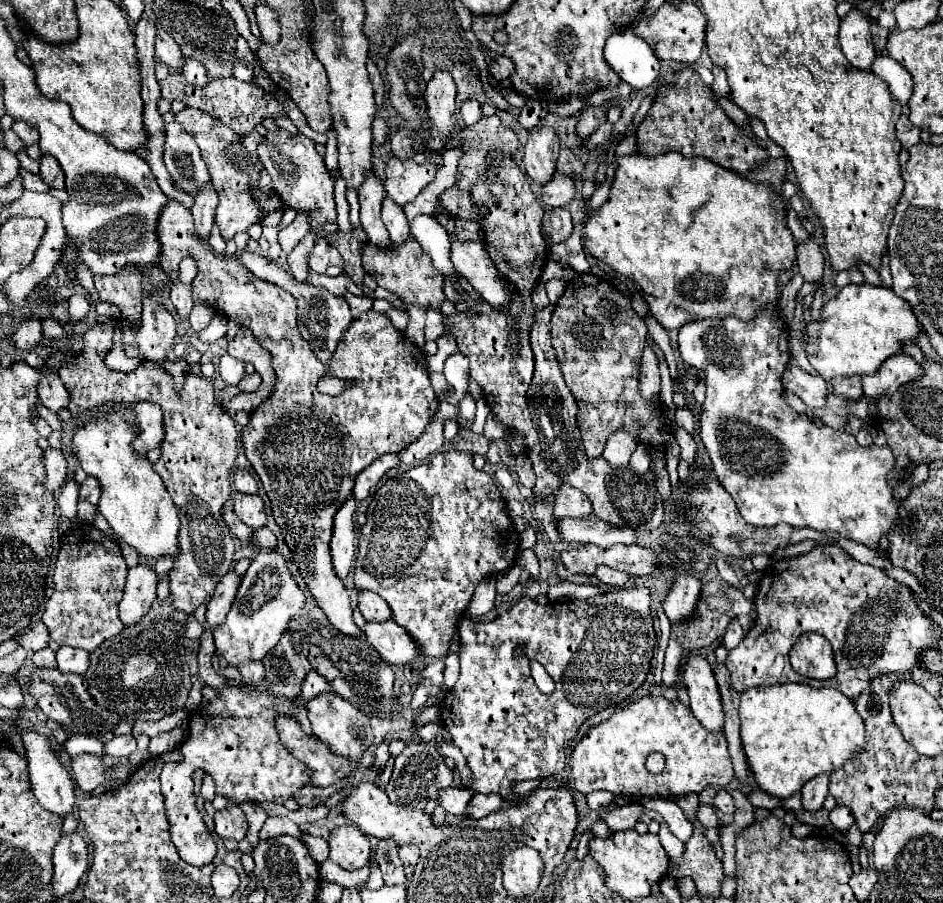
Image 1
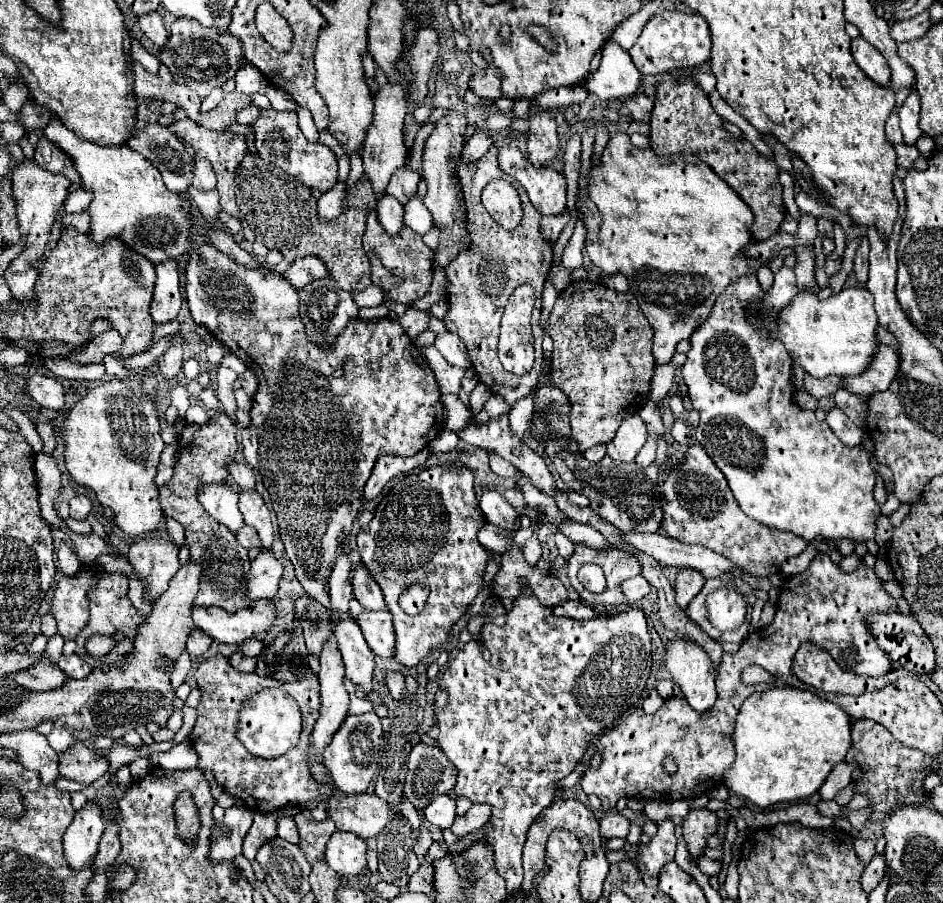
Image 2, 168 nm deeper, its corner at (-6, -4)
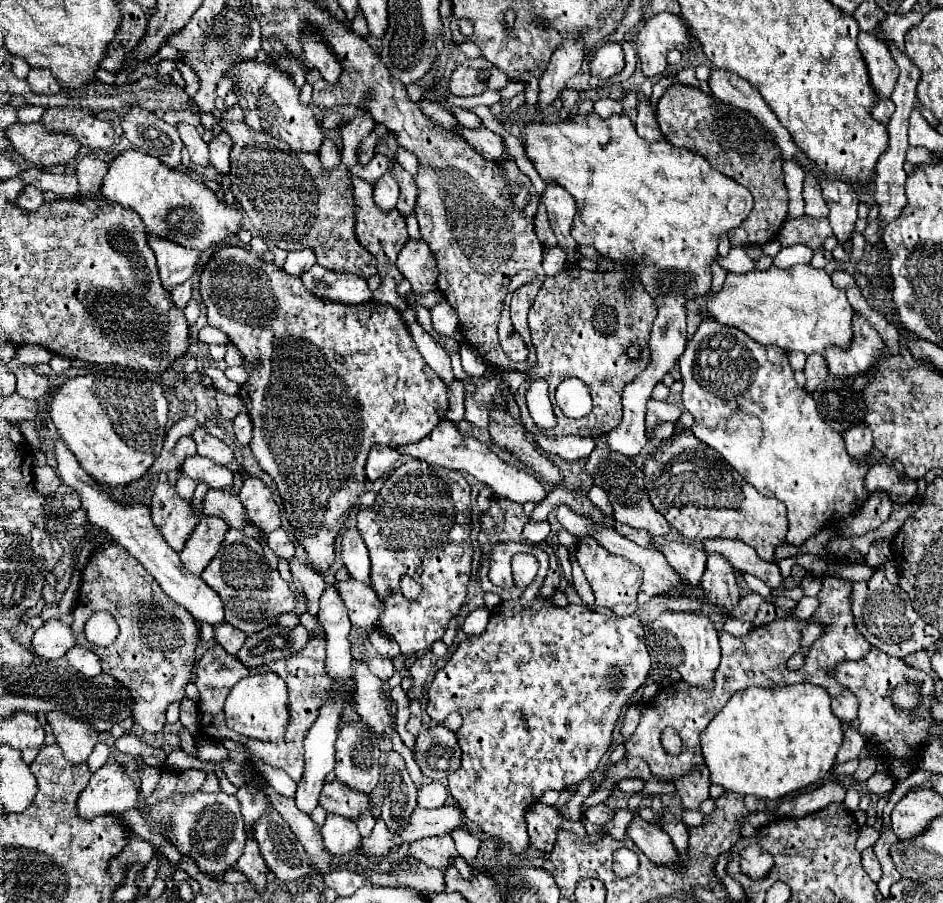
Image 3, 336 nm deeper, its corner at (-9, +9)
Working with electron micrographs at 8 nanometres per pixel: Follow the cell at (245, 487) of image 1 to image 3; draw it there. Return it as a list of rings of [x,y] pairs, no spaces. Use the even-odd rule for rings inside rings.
[[[198,427],[192,433],[192,437],[198,445],[198,453],[212,459],[216,465],[228,465],[230,461],[234,461],[234,449],[228,443],[224,443],[222,439],[204,431],[204,427]]]

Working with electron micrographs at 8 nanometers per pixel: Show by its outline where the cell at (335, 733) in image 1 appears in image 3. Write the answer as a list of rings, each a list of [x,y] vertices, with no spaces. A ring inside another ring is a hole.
[[[364,721],[342,727],[336,741],[336,779],[356,791],[370,793],[378,783],[378,769],[378,735],[370,731]]]

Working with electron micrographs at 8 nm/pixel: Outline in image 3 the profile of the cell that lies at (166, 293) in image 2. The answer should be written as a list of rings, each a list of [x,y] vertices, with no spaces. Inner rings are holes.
[[[148,237],[148,243],[158,259],[160,281],[166,291],[172,291],[176,285],[182,285],[192,277],[198,263],[198,251],[176,245],[172,241],[162,241],[162,237]]]

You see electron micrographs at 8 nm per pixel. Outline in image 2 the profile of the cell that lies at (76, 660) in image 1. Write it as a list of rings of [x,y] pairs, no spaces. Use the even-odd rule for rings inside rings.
[[[77,654],[61,656],[57,666],[67,674],[67,678],[75,678],[75,680],[83,680],[91,674],[91,668],[87,666],[87,662],[83,658],[79,658]]]

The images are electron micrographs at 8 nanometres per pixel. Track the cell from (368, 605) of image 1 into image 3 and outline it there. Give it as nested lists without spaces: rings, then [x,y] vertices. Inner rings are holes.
[[[350,527],[344,531],[340,557],[352,579],[364,585],[370,585],[370,557],[368,557],[368,549],[356,527]]]

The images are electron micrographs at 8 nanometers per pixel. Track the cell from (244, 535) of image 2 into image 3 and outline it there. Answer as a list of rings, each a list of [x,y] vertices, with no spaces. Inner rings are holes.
[[[210,489],[204,497],[204,513],[224,519],[234,529],[244,529],[244,525],[248,525],[246,509],[240,503],[238,493],[234,493],[234,491],[218,493],[218,491]]]

